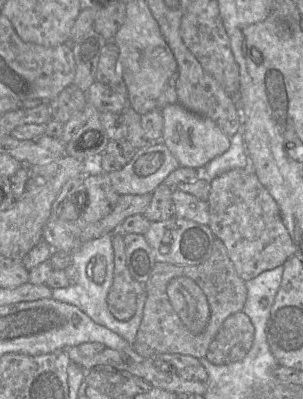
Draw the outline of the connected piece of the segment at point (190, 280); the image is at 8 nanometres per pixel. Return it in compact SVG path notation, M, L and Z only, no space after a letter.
M215 238L210 257L195 266L156 262L145 283L147 298L133 349L143 357L163 353L201 359L223 322L243 310L245 282L238 276L224 243Z

